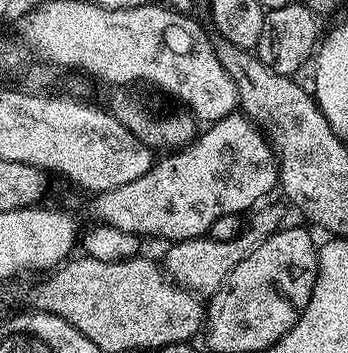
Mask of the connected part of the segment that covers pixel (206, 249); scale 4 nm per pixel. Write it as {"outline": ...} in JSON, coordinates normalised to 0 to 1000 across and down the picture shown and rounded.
{"outline":[[[767,578],[739,586],[721,603],[724,626],[716,635],[710,626],[707,643],[690,666],[661,674],[661,686],[626,686],[609,677],[606,666],[589,663],[563,669],[555,680],[511,680],[486,688],[480,694],[483,717],[474,720],[471,737],[466,734],[471,768],[494,785],[506,805],[546,827],[566,833],[624,827],[638,810],[638,799],[649,799],[661,765],[672,765],[672,754],[684,754],[684,742],[695,742],[695,731],[716,725],[750,686],[819,643],[822,623],[816,623],[813,595],[793,578]]]}

